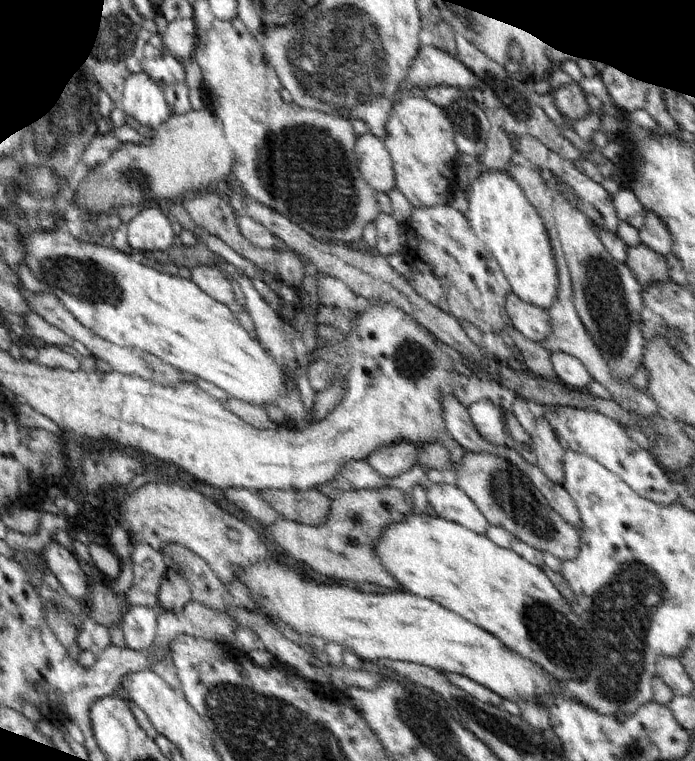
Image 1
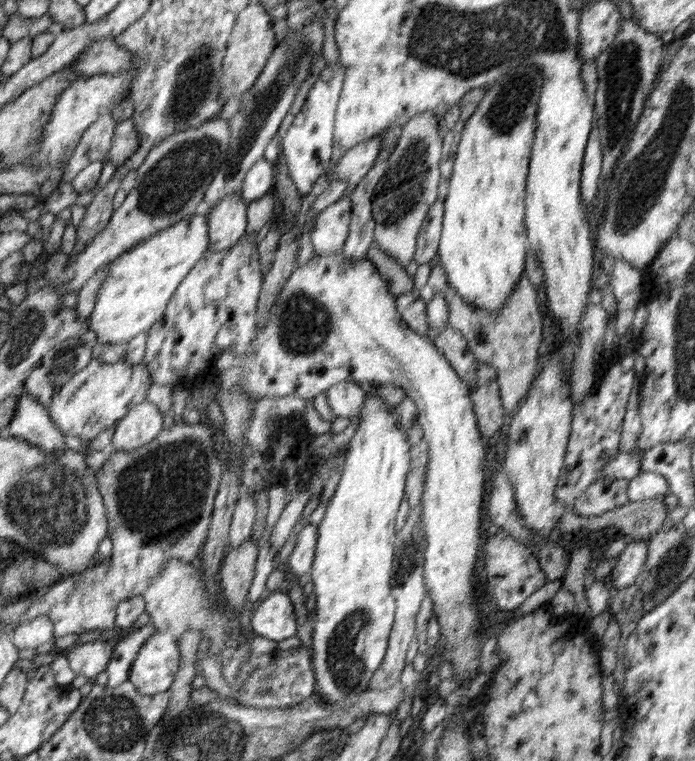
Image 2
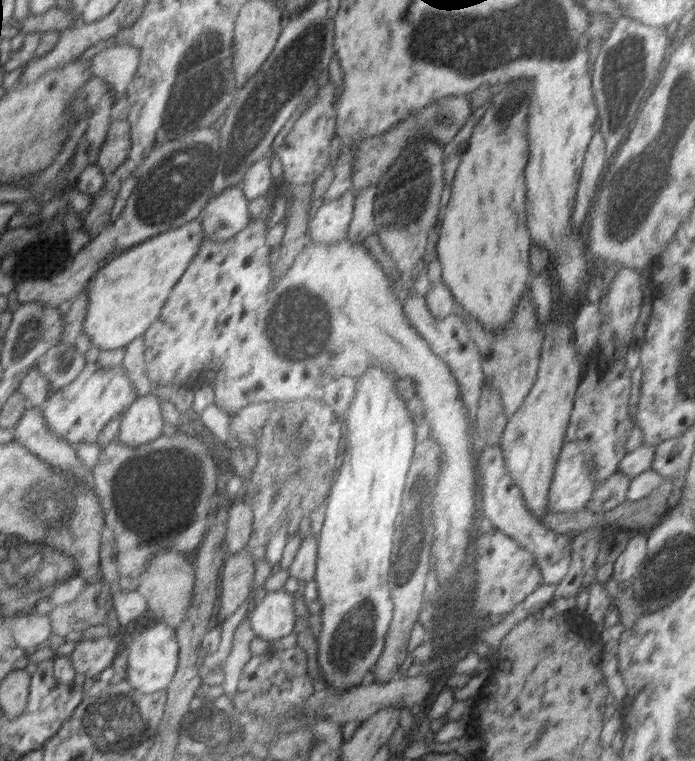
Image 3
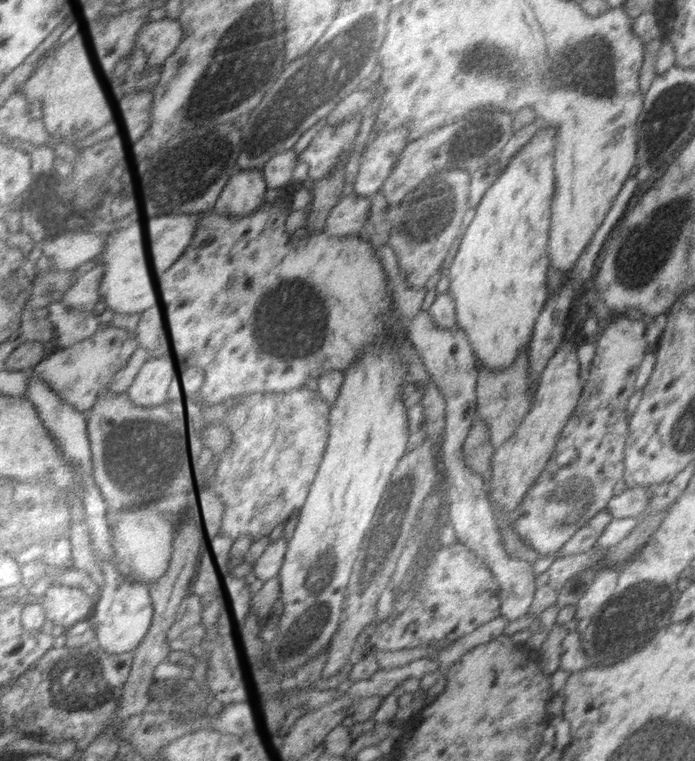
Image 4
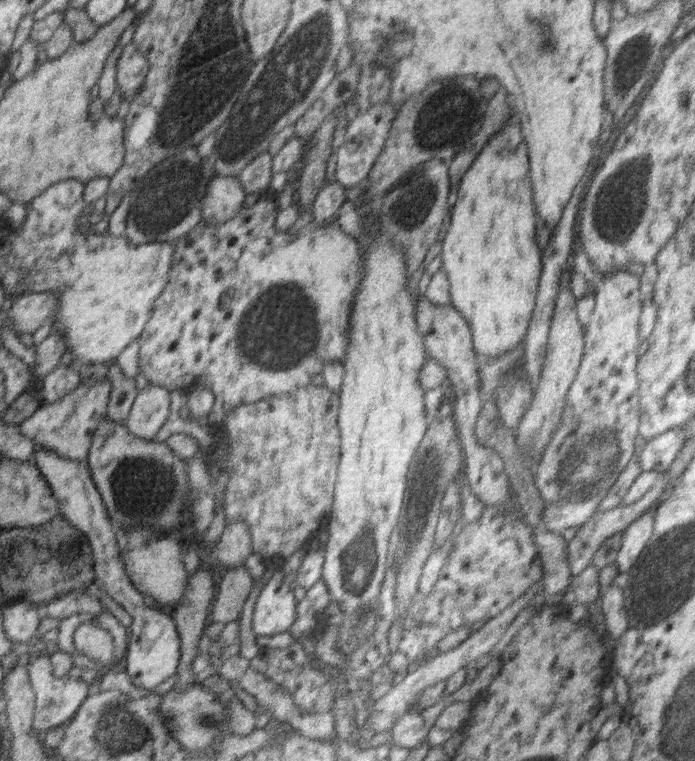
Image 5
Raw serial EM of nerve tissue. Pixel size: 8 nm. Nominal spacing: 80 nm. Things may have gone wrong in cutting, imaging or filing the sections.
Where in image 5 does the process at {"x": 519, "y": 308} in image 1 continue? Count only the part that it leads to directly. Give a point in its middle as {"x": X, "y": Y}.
{"x": 225, "y": 198}

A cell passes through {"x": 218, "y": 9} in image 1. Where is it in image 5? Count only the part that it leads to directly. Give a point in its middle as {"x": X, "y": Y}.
{"x": 20, "y": 622}

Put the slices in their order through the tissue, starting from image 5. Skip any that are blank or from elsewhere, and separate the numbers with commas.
5, 4, 3, 2, 1

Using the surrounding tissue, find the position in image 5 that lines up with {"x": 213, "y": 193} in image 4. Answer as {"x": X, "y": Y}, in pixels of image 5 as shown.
{"x": 197, "y": 210}

